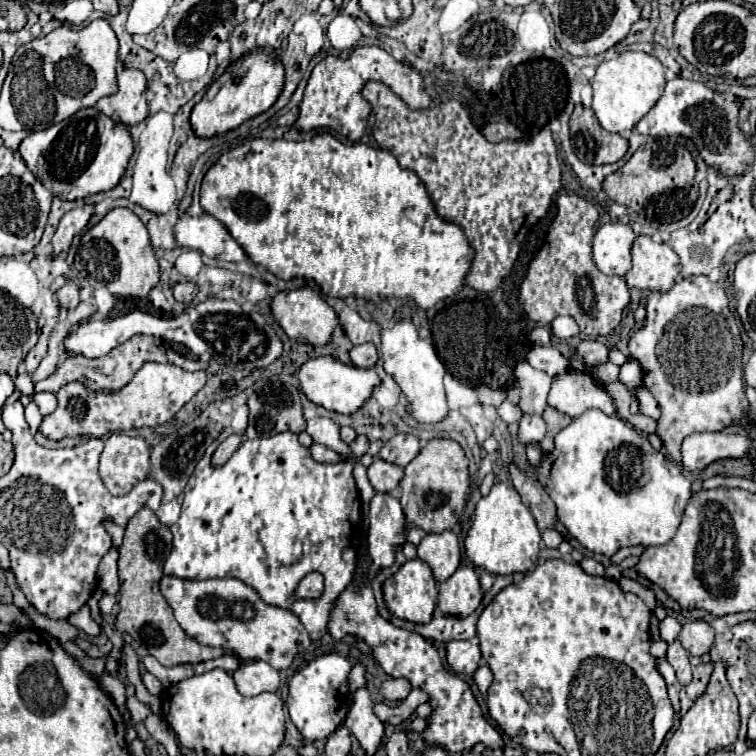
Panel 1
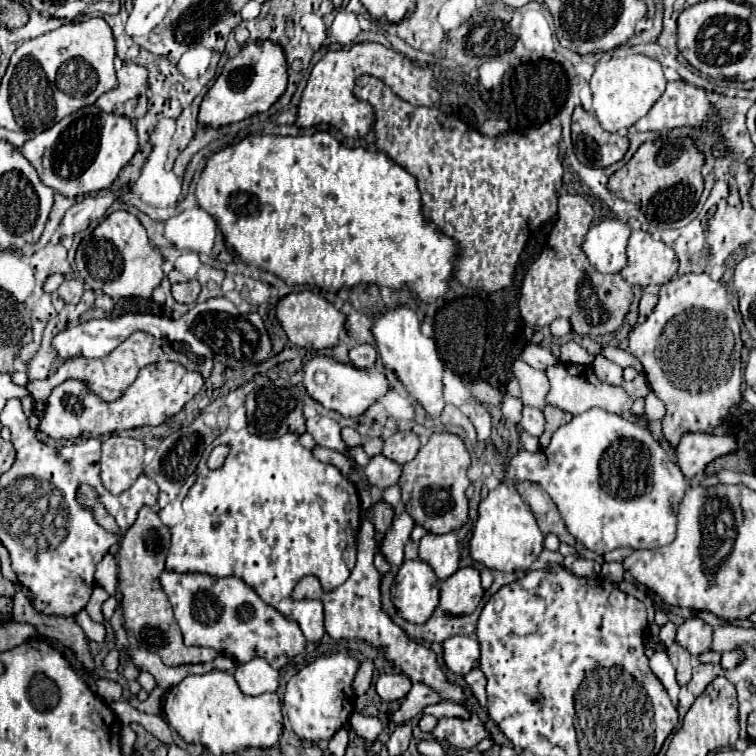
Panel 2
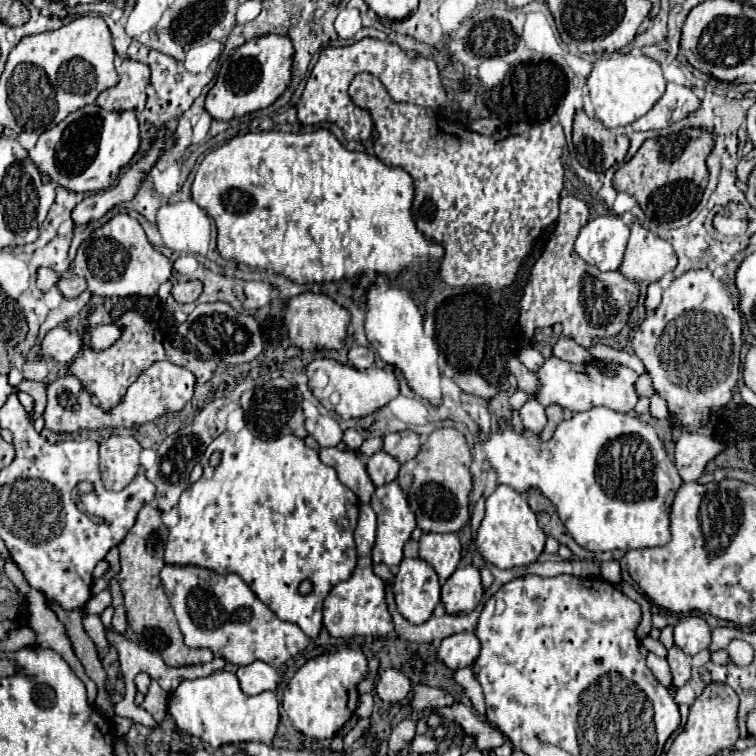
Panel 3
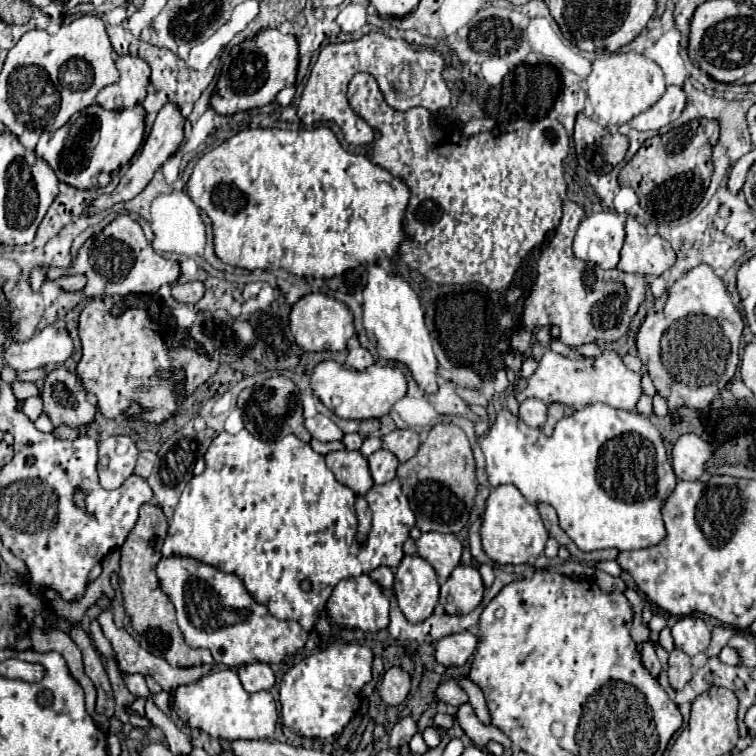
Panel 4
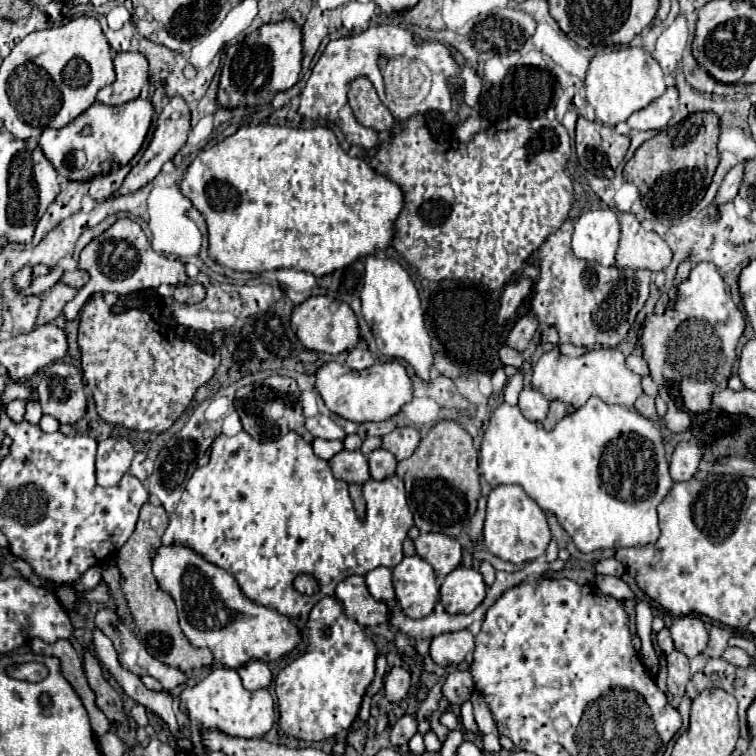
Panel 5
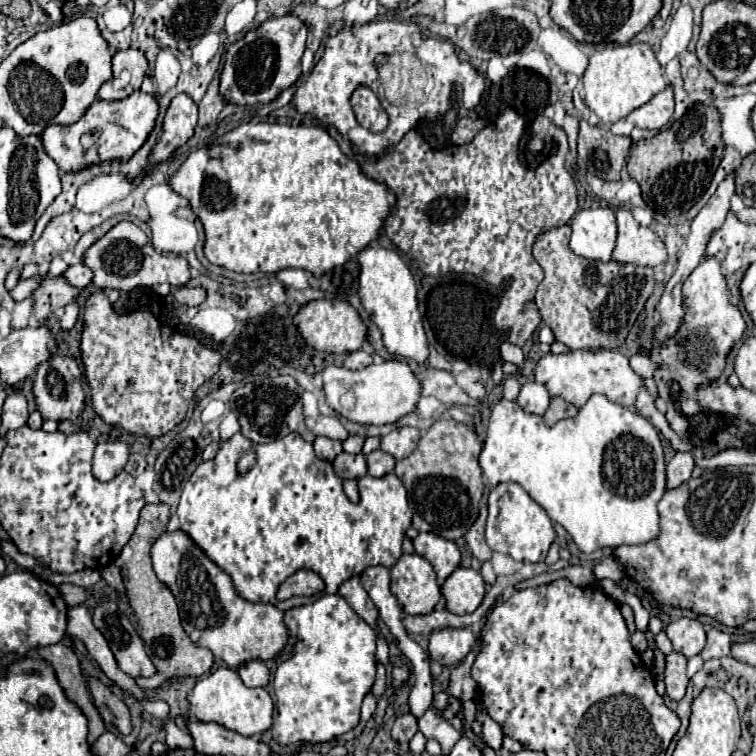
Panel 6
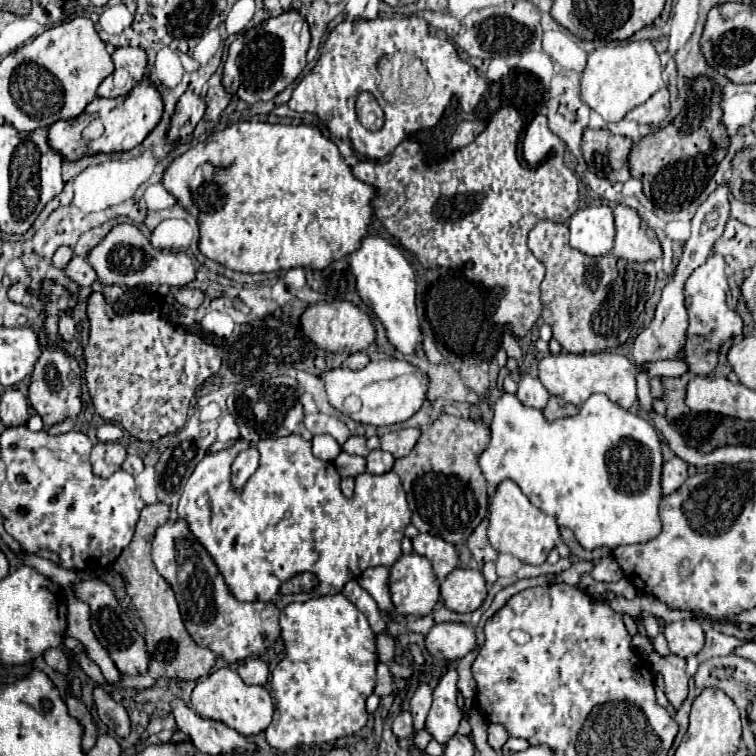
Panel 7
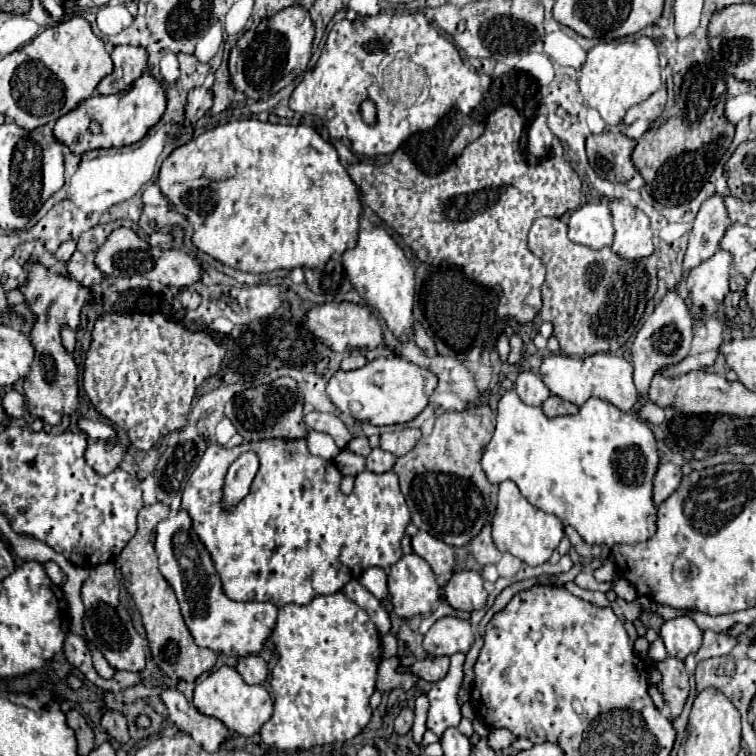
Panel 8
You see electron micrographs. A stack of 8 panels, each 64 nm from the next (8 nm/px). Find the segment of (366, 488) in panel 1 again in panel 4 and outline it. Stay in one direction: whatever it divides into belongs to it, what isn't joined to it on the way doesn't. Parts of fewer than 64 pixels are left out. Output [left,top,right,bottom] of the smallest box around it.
[306,414,344,442]

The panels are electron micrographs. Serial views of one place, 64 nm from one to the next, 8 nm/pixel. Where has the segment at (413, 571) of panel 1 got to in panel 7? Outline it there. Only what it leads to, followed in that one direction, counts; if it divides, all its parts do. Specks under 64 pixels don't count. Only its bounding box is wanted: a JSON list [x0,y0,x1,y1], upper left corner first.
[390,552,440,616]

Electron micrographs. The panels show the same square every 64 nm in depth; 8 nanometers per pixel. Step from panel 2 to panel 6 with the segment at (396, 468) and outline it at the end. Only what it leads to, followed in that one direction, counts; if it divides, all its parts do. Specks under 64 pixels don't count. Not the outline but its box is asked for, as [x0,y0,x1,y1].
[366,450,396,478]

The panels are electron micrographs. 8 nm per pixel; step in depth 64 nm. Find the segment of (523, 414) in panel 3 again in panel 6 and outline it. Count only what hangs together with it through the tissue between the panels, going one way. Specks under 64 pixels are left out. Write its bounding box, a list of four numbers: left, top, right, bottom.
[516,380,550,414]

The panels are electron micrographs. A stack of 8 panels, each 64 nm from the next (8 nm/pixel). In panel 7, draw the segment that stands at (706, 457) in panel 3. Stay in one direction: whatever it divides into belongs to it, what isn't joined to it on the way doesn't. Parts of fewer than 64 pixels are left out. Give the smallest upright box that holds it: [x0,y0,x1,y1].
[660,456,688,496]

